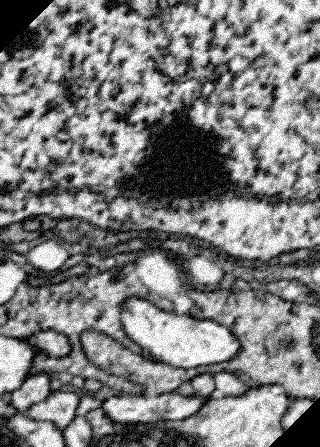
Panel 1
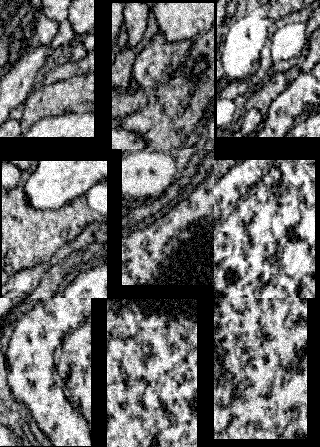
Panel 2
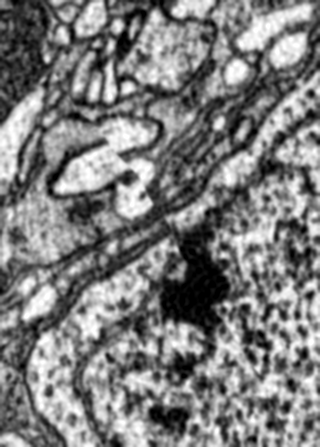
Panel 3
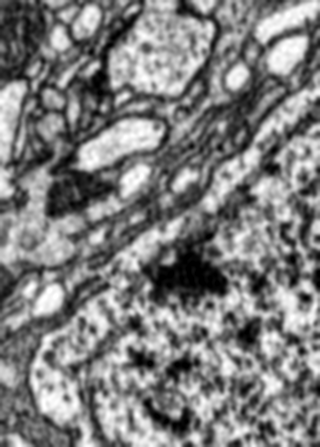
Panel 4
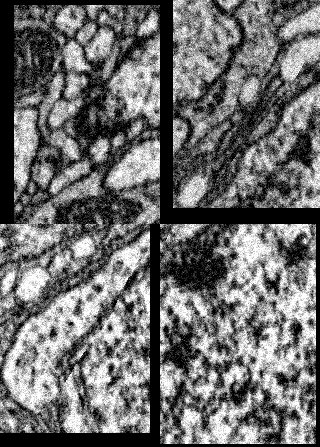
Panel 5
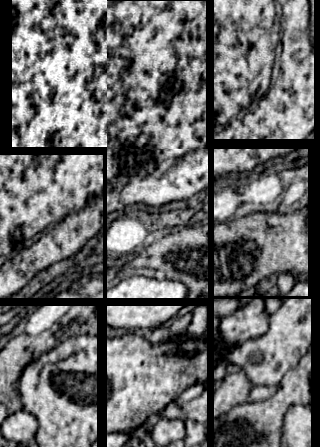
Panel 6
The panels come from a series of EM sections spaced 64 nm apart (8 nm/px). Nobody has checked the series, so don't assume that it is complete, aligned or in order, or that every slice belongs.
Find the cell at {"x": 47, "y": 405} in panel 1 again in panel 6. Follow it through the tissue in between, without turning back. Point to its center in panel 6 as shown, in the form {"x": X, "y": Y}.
{"x": 166, "y": 430}

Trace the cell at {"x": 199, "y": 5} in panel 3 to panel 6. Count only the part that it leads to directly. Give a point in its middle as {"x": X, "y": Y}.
{"x": 19, "y": 427}

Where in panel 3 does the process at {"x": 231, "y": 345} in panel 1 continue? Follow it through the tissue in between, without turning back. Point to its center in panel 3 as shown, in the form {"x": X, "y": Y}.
{"x": 98, "y": 167}

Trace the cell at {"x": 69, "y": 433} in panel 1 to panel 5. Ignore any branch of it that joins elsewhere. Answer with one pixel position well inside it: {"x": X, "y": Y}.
{"x": 88, "y": 32}

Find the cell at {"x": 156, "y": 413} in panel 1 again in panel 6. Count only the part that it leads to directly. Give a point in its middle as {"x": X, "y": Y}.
{"x": 287, "y": 337}

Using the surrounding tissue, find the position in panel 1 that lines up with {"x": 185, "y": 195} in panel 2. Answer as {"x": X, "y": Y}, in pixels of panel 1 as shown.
{"x": 143, "y": 227}

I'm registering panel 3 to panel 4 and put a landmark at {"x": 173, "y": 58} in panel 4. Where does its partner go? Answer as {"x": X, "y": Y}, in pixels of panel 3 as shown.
{"x": 175, "y": 57}

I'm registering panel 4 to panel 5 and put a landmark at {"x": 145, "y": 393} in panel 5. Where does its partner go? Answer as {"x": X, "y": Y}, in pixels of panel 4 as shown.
{"x": 156, "y": 425}

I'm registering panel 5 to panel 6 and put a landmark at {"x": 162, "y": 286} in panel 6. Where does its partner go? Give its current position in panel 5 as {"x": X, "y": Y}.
{"x": 144, "y": 178}

